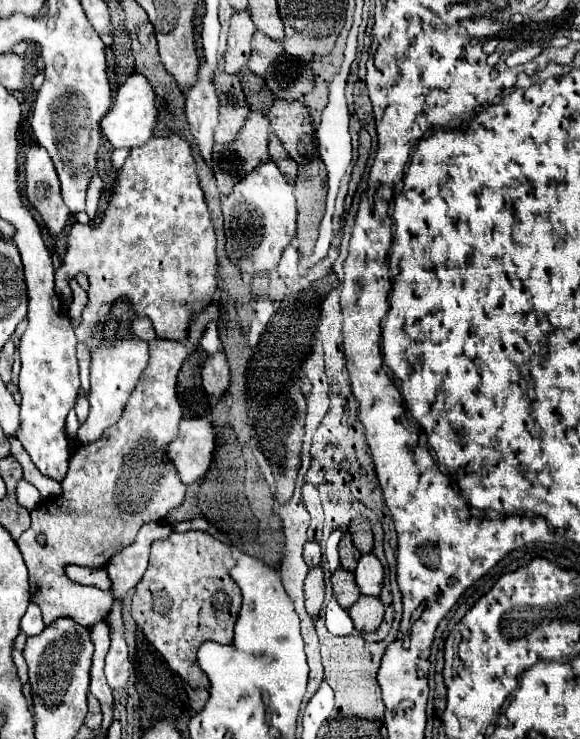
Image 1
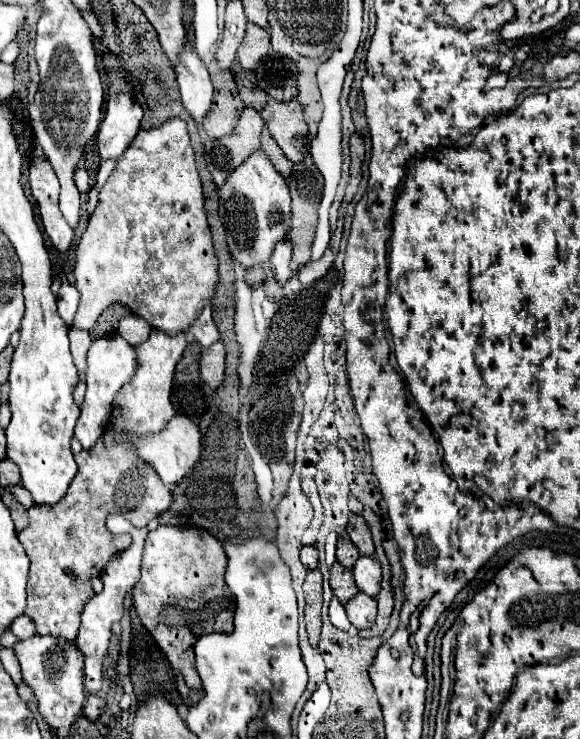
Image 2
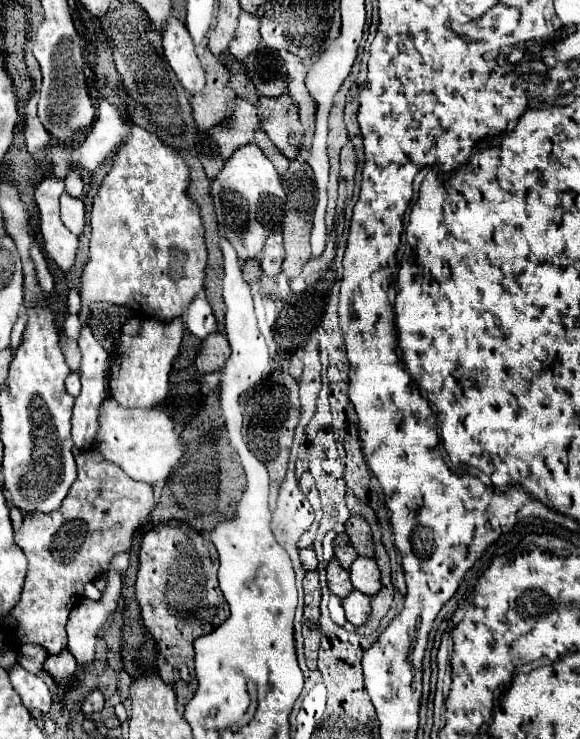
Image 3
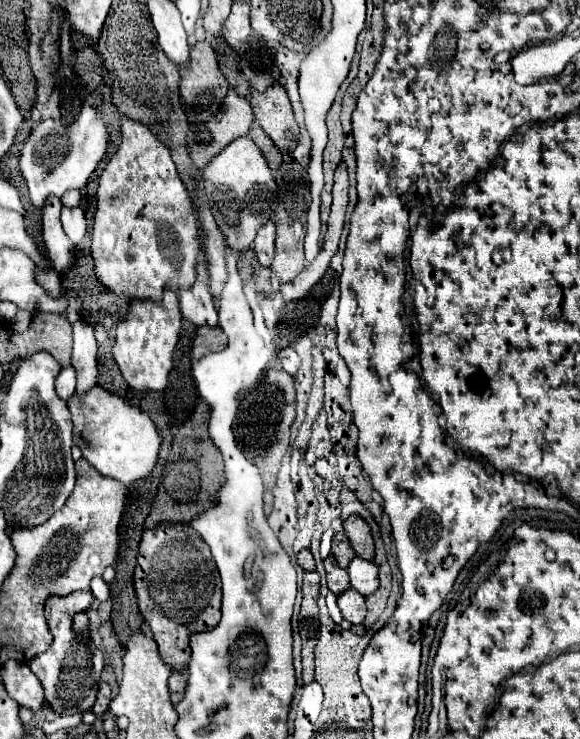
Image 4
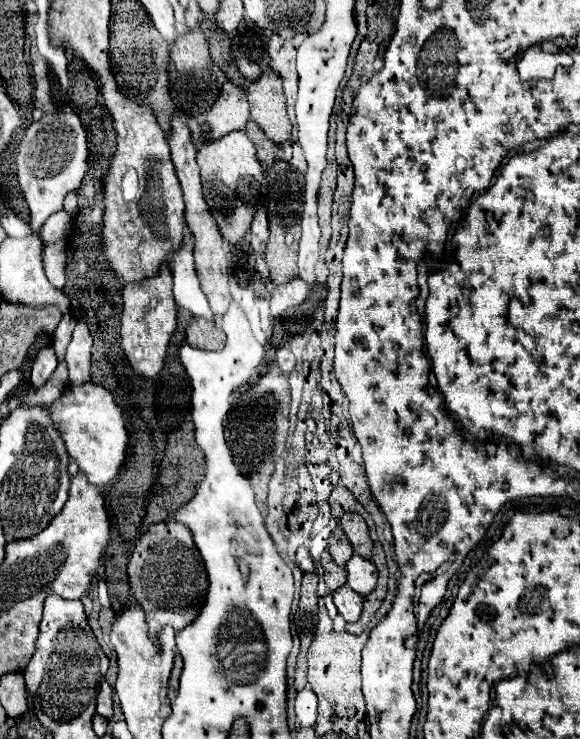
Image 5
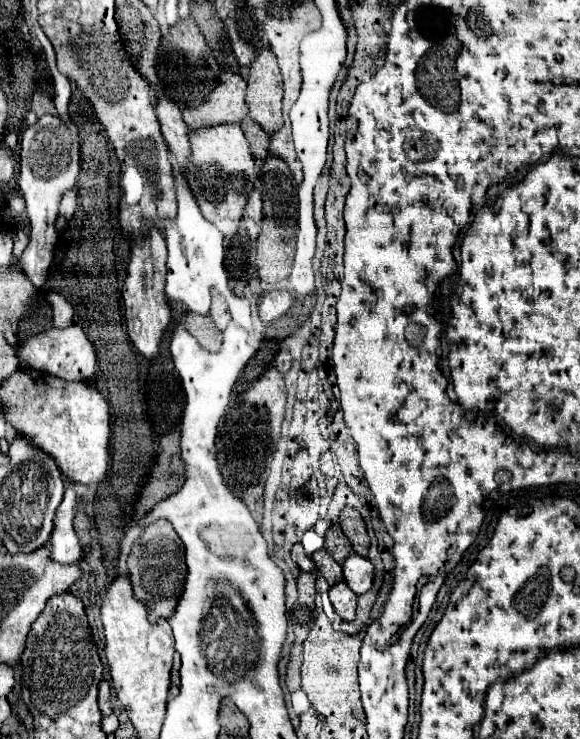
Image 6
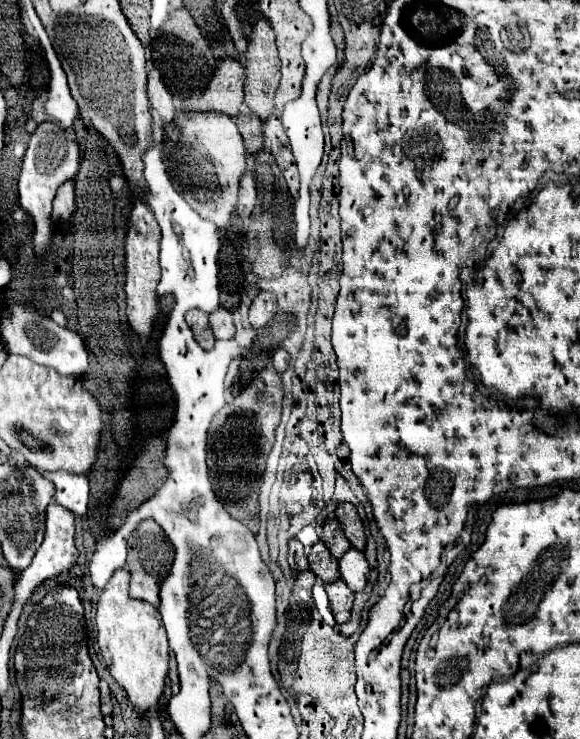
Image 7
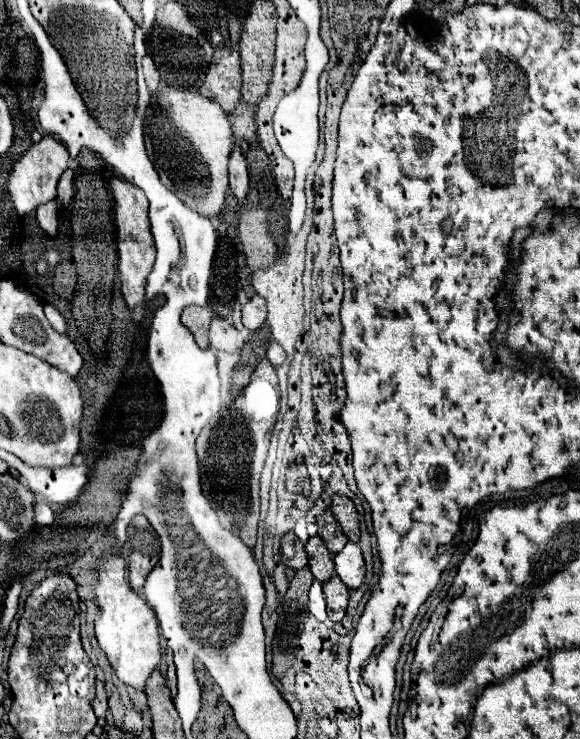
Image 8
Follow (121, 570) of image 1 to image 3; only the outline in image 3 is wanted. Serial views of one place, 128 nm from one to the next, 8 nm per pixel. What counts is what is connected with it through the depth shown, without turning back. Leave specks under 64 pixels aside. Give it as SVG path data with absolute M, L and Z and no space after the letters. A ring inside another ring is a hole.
M120 570L106 572L108 582L106 582L106 590L102 592L102 598L98 602L84 598L70 612L70 620L66 624L68 648L78 662L78 668L88 670L94 664L94 648L96 648L98 632L118 608L122 578L124 574Z

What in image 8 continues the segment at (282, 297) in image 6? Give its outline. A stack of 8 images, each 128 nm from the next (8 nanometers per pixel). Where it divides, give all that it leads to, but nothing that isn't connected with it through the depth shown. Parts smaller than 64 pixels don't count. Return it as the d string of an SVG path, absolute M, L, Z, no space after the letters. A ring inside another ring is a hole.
M254 296L244 304L242 322L252 332L266 322L266 300L262 300L262 296Z

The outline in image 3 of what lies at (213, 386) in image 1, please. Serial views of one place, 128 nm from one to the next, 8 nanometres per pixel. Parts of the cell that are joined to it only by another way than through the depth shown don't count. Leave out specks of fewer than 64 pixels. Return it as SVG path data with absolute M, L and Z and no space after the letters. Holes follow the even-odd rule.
M222 332L210 334L202 342L202 348L196 356L198 374L204 376L204 374L218 372L218 368L222 368L222 364L228 360L228 356L230 356L230 344L228 344L226 336Z

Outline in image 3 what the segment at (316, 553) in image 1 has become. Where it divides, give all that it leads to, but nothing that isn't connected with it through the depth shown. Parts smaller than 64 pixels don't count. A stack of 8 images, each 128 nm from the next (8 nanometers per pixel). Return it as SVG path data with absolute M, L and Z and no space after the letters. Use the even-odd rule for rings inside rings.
M312 548L300 550L300 562L302 562L304 570L316 570L316 566L318 566L318 560L316 560L316 554Z

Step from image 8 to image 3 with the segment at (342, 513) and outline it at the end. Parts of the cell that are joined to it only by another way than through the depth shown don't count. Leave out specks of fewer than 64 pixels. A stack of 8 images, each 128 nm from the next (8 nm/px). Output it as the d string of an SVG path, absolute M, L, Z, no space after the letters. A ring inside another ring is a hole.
M350 516L346 522L346 534L360 556L374 558L374 542L368 522L362 516Z

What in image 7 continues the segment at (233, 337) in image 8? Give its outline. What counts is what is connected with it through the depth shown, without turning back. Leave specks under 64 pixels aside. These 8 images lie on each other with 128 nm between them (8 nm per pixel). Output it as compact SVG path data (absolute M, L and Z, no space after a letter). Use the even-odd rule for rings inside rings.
M224 306L216 308L210 314L210 328L212 328L216 340L232 338L236 334L236 328L234 328L234 322L232 322L232 312L228 312Z

